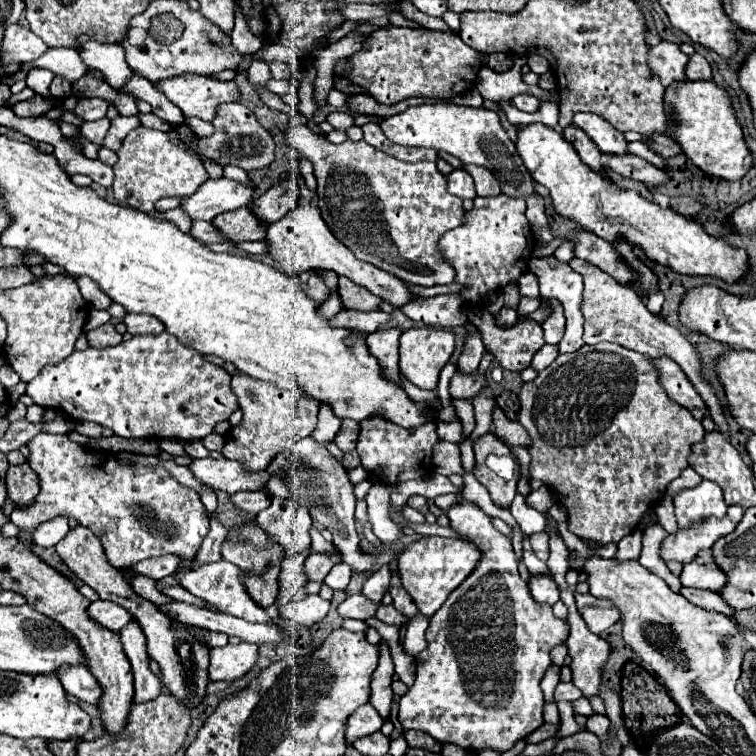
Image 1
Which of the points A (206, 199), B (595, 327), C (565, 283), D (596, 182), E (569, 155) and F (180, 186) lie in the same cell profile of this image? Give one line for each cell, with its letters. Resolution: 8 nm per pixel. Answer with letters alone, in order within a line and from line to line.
A
B
C
D E
F

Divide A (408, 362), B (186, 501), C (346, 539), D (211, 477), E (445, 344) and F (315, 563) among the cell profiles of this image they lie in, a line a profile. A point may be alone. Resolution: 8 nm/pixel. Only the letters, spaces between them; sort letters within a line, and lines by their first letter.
A E
B
C
D
F

